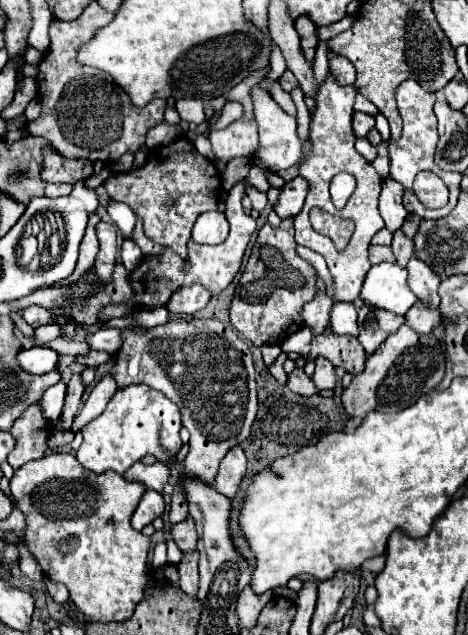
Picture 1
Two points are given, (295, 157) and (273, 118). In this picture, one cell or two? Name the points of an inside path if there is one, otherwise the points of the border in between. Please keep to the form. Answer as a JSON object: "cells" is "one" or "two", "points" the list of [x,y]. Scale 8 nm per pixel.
{"cells":"one","points":[[294,143]]}

